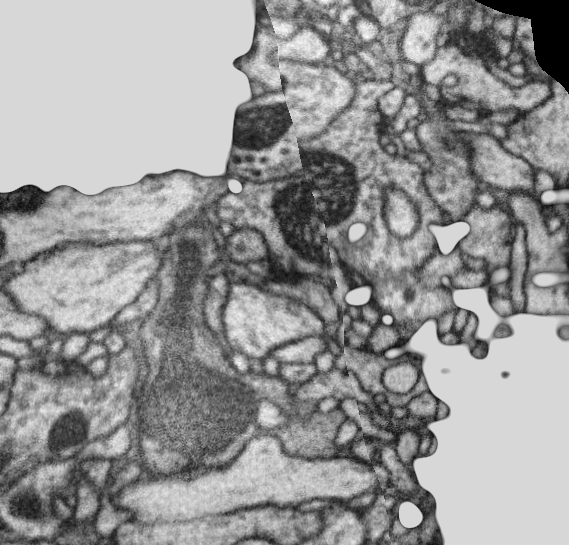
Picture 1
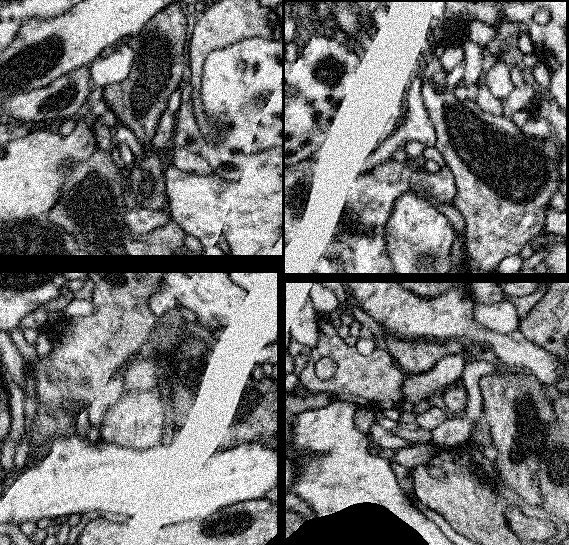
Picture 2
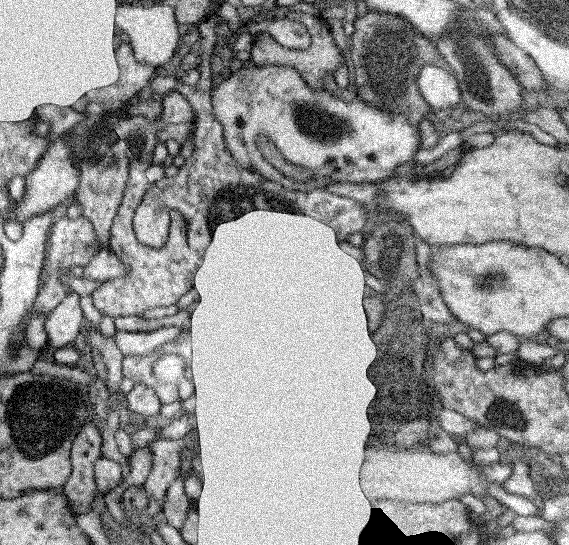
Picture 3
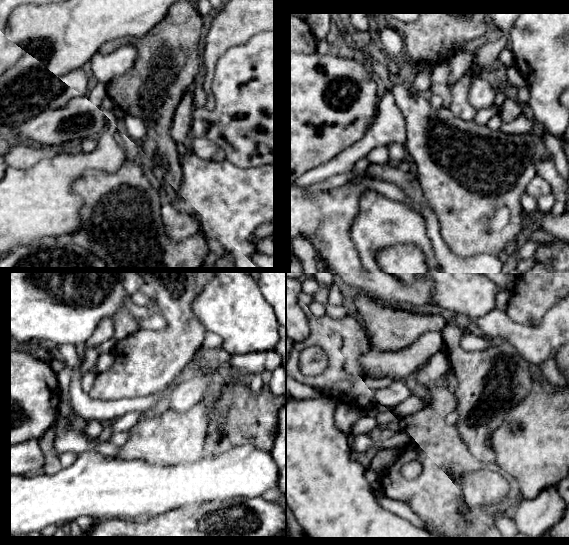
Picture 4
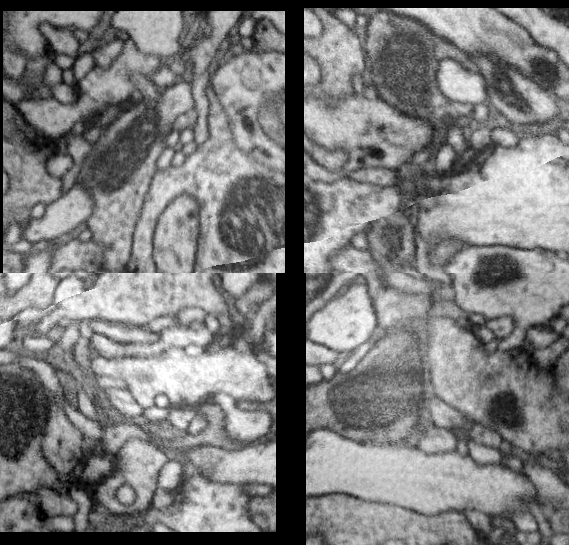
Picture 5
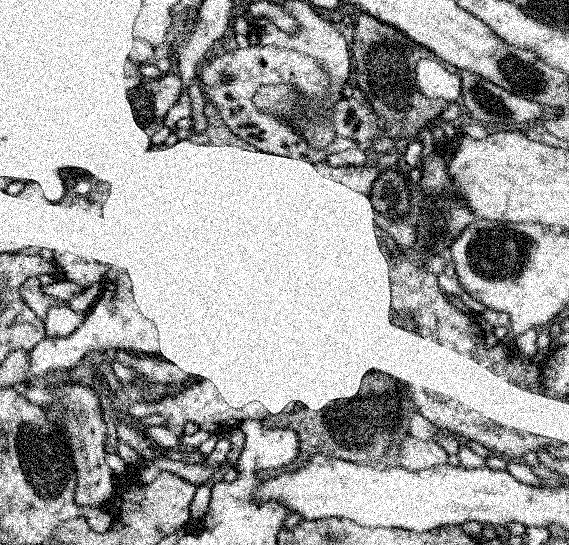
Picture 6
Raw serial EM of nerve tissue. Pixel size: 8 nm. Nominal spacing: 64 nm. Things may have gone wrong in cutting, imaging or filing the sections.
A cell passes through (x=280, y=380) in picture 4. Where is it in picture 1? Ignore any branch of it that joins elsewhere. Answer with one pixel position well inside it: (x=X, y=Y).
(x=298, y=374)

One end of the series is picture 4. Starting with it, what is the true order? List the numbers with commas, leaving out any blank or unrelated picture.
4, 2, 6, 5, 3, 1

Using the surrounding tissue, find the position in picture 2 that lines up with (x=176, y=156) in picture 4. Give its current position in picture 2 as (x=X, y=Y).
(x=161, y=166)

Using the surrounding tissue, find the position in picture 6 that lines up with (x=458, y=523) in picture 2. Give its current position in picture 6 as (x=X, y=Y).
(x=153, y=535)

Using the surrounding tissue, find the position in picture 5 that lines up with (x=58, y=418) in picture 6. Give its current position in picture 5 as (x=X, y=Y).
(x=25, y=377)

